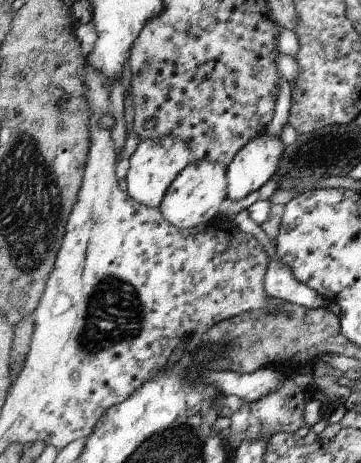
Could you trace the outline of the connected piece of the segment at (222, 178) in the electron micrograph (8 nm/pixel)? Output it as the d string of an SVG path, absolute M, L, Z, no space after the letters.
M208 160L193 161L176 178L176 182L168 188L160 211L168 223L181 229L192 229L215 220L215 217L228 202L228 175L227 169L219 163Z

